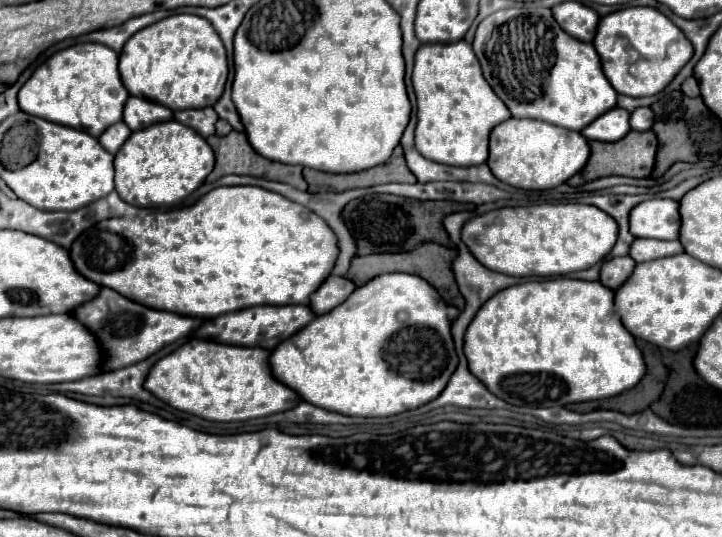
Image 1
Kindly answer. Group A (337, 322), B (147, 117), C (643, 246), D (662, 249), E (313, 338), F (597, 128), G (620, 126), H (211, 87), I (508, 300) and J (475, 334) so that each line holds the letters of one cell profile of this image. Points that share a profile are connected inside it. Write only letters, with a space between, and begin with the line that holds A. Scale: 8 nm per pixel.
A E
B
C D
F G
H
I J

